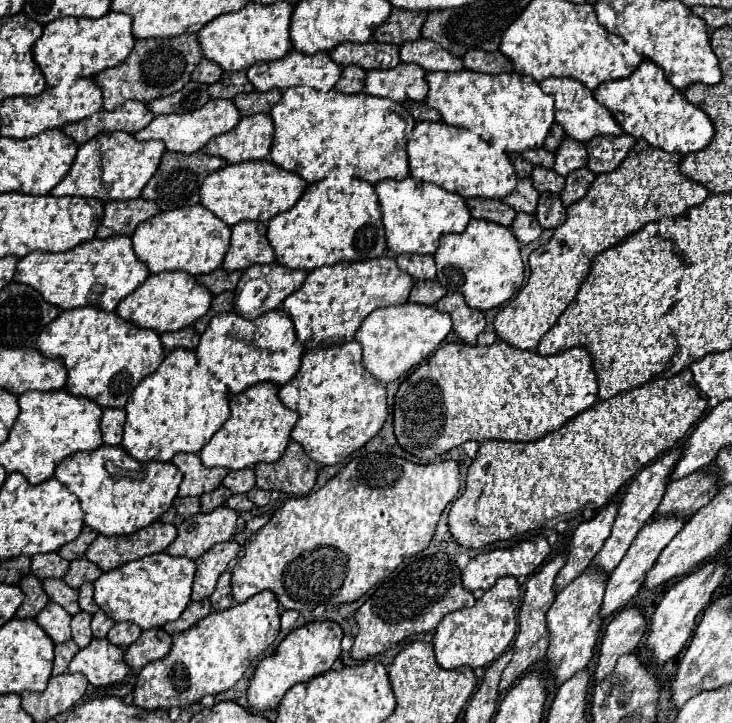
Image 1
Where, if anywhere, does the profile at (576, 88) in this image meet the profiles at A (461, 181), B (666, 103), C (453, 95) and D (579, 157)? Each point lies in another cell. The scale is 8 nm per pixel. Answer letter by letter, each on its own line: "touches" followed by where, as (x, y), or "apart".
A: apart
B: touches (609, 111)
C: touches (553, 100)
D: touches (576, 139)

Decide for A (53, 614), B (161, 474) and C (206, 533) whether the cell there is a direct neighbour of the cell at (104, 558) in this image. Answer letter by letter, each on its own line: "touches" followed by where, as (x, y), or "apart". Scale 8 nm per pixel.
A: apart
B: touches (131, 533)
C: touches (174, 538)

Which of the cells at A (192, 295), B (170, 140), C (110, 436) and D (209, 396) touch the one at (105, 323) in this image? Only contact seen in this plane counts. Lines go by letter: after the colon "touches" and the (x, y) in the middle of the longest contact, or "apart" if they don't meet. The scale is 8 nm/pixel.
A: touches (136, 324)
B: apart
C: touches (113, 407)
D: touches (142, 379)

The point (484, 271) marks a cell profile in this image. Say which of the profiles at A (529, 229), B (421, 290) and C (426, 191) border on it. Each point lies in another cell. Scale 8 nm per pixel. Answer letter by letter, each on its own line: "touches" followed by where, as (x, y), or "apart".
A: touches (516, 237)
B: touches (441, 285)
C: touches (451, 232)

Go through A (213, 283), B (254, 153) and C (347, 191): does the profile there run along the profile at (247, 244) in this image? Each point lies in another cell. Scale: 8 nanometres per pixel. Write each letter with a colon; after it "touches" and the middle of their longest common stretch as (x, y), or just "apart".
A: touches (231, 271)
B: apart
C: touches (269, 243)

